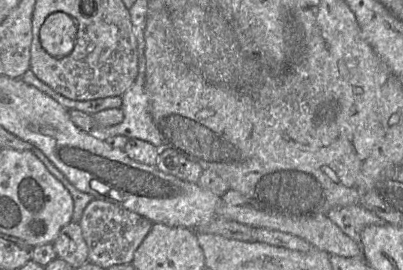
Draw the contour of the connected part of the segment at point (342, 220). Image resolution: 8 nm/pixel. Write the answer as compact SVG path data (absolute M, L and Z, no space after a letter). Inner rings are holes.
M360 205L333 208L326 216L359 245L361 232L365 227L386 223L383 219Z

